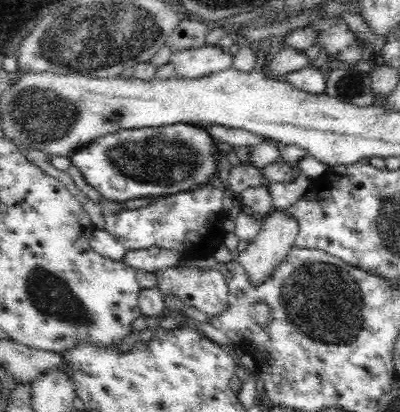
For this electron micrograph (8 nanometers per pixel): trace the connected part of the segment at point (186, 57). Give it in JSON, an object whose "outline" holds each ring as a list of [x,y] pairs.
{"outline":[[[207,46],[191,48],[172,54],[169,64],[173,64],[173,78],[176,80],[197,80],[232,66],[233,56],[227,50]]]}

